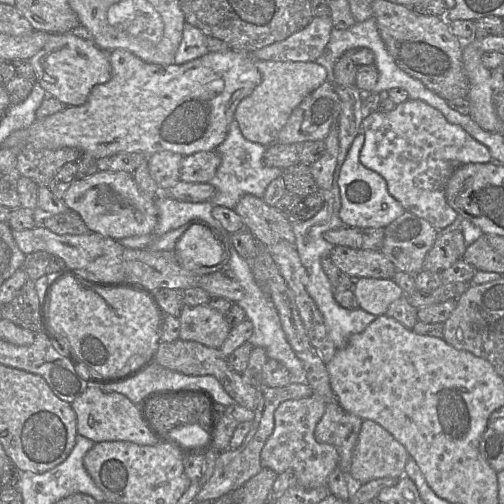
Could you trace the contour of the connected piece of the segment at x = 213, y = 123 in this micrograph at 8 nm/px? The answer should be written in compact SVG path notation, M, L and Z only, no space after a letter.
M122 48L109 52L108 57L112 68L111 79L95 85L83 105L68 106L62 111L34 121L29 127L8 136L4 146L20 150L25 145L36 149L70 147L88 153L95 159L123 152L139 152L149 157L157 152L171 151L185 157L212 151L225 140L240 101L249 96L262 81L261 73L255 65L255 57L251 53L233 49L226 52L208 52L181 65L147 63Z

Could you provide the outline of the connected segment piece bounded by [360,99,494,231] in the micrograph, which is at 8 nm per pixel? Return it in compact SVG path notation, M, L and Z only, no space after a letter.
M408 99L405 102L396 105L396 107L389 112L377 112L376 111L376 112L371 113L370 115L366 116L362 122L362 132L364 133L365 142L364 142L363 148L360 153L361 163L365 167L380 174L386 180L388 192L391 194L393 198L395 198L398 202L401 203L401 205L406 211L420 218L425 219L438 231L442 231L447 226L454 223L454 221L459 216L459 214L452 207L449 206L449 204L446 201L446 196L445 196L446 183L448 179L450 178L450 176L453 174L453 172L458 167L464 164L488 163L488 162L494 163L493 162L494 160L492 159L490 151L485 145L483 145L482 143L474 139L461 126L448 122L447 119L444 117L444 115L439 110L437 110L436 108L430 106L429 104L421 100Z

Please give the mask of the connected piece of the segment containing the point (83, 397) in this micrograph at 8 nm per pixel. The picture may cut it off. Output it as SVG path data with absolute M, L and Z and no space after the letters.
M89 385L71 406L77 415L77 432L92 440L95 444L111 441L128 441L141 446L153 446L157 443L148 430L140 413L139 405L117 392L104 392L100 386Z

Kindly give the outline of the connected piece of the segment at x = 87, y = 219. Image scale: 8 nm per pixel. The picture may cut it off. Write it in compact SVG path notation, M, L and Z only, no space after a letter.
M99 171L86 179L76 180L66 191L64 203L77 212L90 232L120 240L151 233L158 222L155 199L138 188L133 174Z

